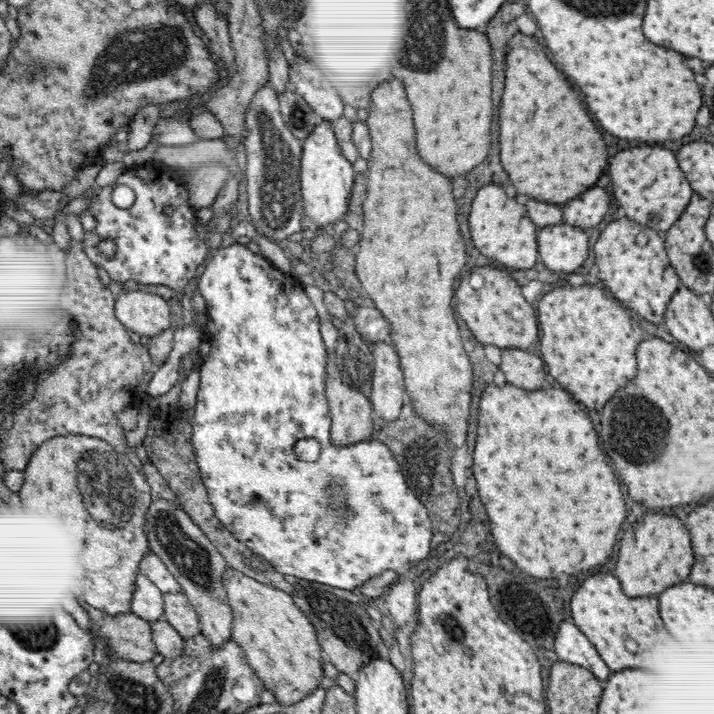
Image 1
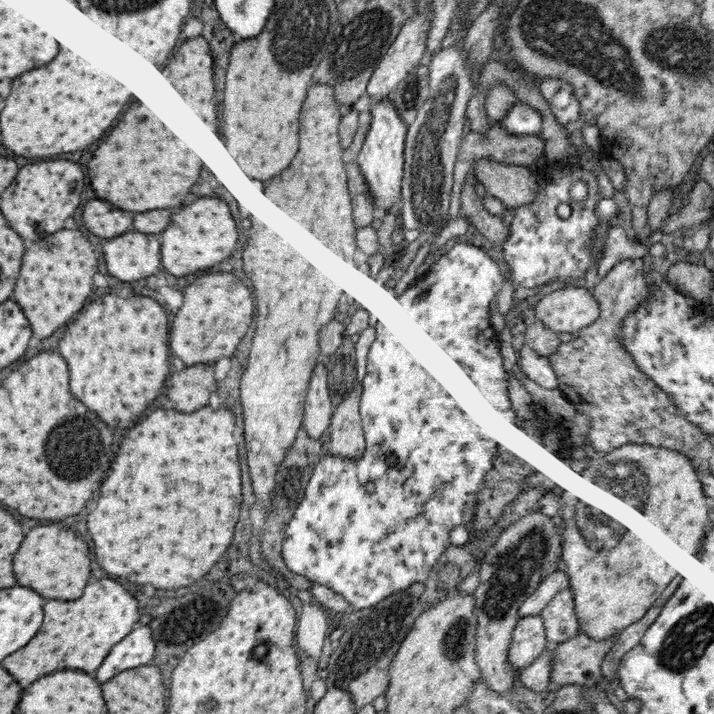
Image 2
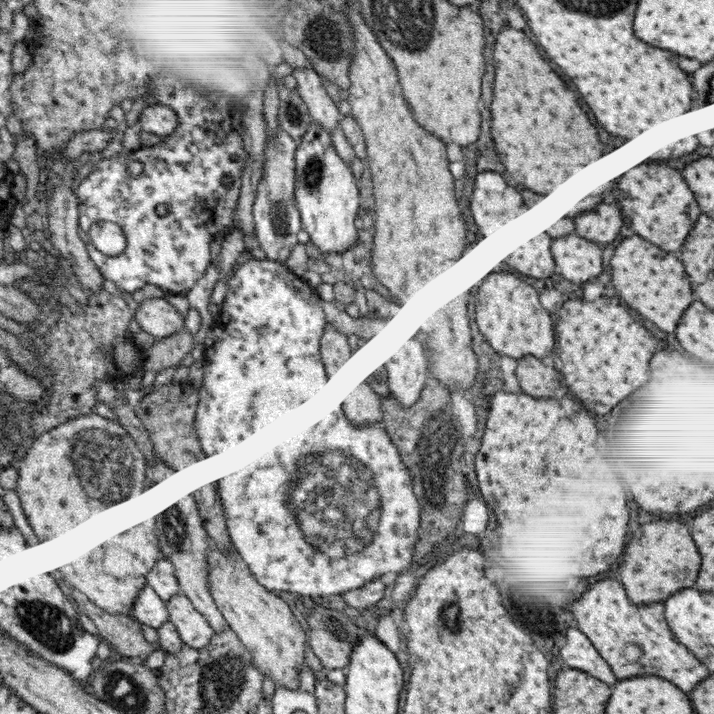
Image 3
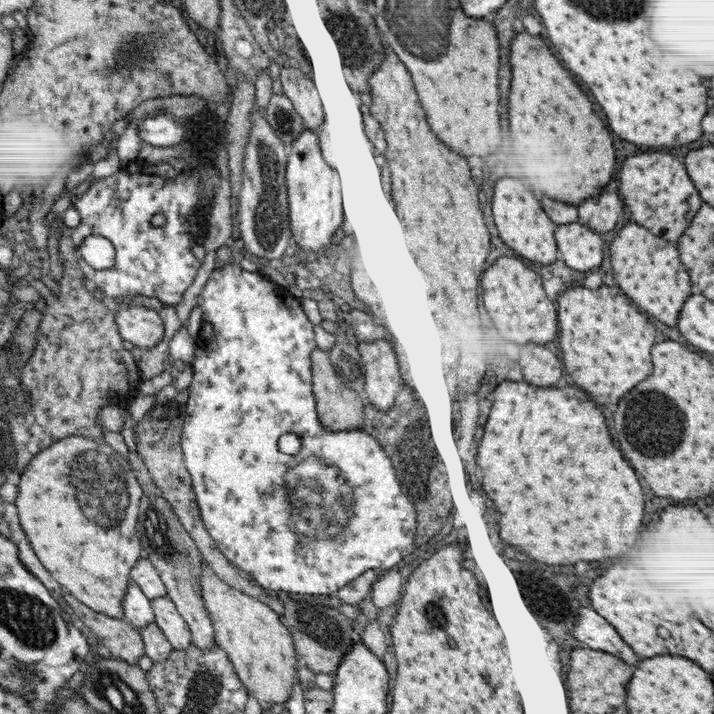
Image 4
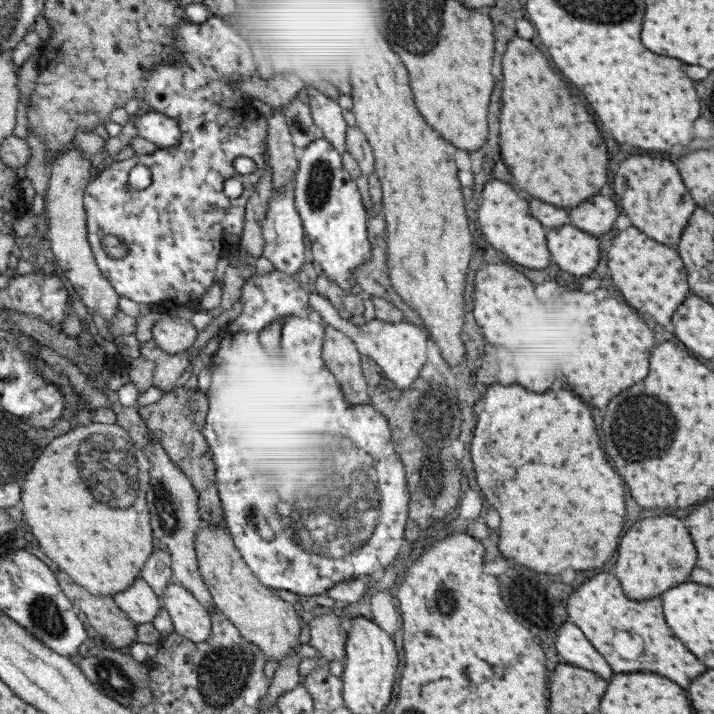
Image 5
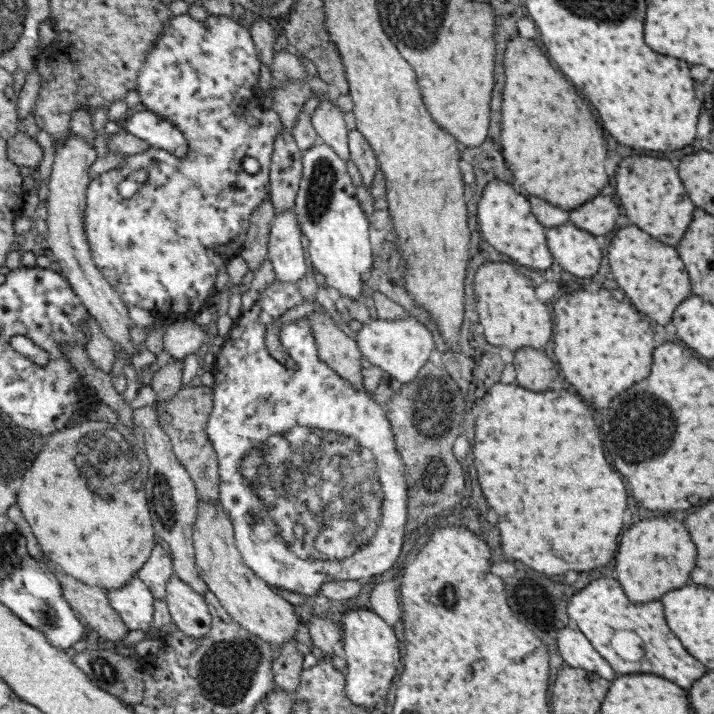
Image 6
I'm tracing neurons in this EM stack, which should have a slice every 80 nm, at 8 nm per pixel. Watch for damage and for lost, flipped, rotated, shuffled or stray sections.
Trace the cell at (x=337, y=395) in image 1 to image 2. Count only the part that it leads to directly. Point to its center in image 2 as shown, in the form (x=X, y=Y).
(x=346, y=437)

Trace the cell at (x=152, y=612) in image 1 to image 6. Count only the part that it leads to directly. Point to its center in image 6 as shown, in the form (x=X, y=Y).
(x=136, y=602)

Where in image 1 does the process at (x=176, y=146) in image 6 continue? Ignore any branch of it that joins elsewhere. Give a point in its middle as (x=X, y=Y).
(x=176, y=132)

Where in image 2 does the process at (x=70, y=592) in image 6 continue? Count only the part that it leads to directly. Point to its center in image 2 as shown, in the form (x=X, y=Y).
(x=575, y=663)

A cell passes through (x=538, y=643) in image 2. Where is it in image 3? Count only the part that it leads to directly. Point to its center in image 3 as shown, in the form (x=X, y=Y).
(x=195, y=630)

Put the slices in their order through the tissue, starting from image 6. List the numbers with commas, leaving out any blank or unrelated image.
6, 5, 3, 4, 1, 2

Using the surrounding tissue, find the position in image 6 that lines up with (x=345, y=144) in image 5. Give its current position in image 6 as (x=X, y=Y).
(x=345, y=144)

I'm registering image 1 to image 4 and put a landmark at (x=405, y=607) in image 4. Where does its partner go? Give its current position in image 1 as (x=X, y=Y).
(x=422, y=613)

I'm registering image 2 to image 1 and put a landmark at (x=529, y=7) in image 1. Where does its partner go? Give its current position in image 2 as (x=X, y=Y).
(x=188, y=9)

